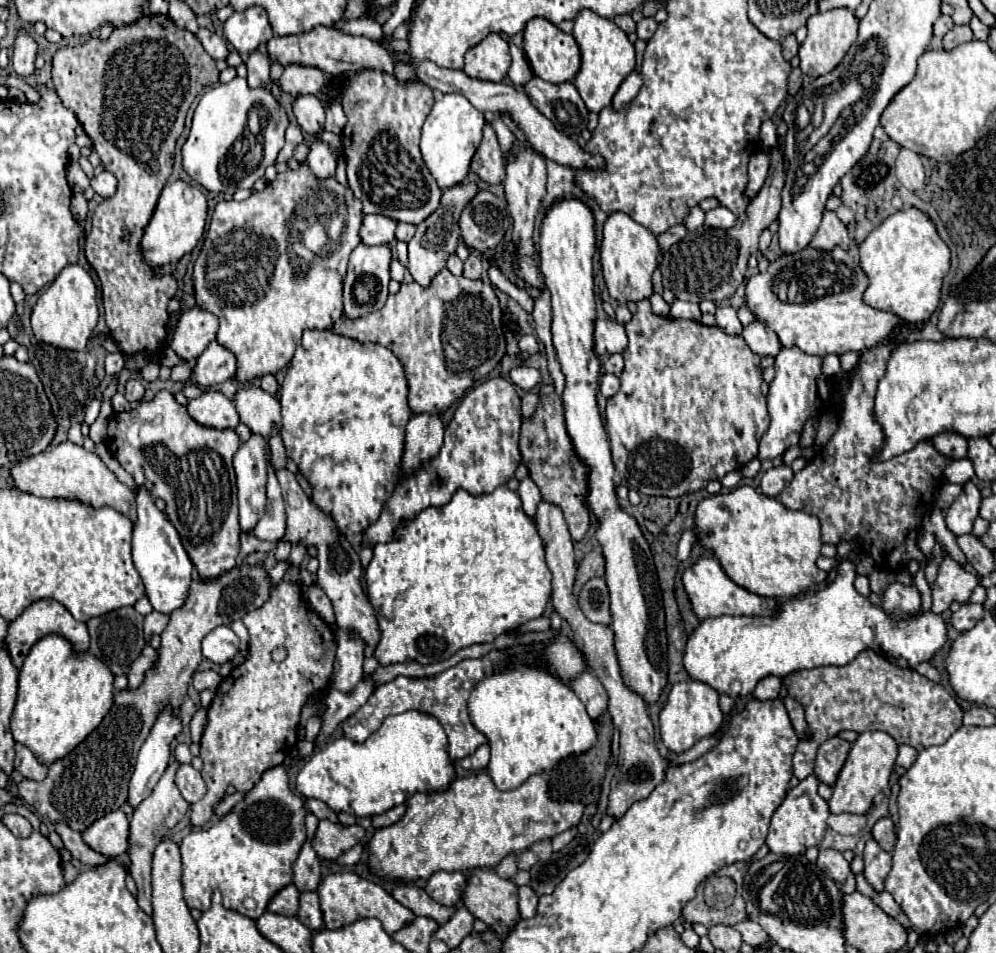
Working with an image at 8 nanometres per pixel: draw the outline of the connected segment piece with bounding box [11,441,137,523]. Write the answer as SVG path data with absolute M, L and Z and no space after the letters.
M63 441L61 445L49 447L47 451L29 457L27 461L19 461L13 471L15 487L27 493L33 493L37 497L63 497L63 499L77 499L85 505L91 505L95 509L101 507L113 507L115 511L127 515L133 523L137 519L135 511L135 493L125 487L107 467L105 463L91 451L85 451L83 447L73 445L71 441Z

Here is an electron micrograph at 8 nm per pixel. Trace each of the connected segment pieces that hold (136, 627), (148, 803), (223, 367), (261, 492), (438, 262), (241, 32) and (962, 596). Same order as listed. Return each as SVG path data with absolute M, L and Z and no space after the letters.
M121 607L87 621L87 627L91 635L91 647L89 647L91 655L103 661L113 675L127 675L131 669L131 663L141 655L145 647L143 615L139 615L133 607Z
M173 761L165 775L159 779L159 783L155 785L155 789L151 791L151 795L135 809L133 817L131 817L131 833L129 833L129 857L131 857L131 877L135 879L137 883L137 889L139 889L139 897L137 897L137 903L139 907L151 915L151 861L153 861L153 851L155 847L159 845L159 841L163 839L163 835L173 829L181 819L183 815L187 813L189 805L187 801L181 797L179 789L175 787L175 767L179 767L179 761Z
M209 343L207 349L199 355L195 367L191 367L189 381L201 387L219 385L233 377L237 367L235 357L225 347L219 347L219 343Z
M251 435L251 439L239 447L233 458L241 531L253 531L265 511L265 447L267 441L263 437Z
M463 181L451 189L445 189L441 195L441 205L423 223L417 225L417 231L415 231L413 239L409 241L409 263L407 263L411 275L417 283L423 283L423 285L431 283L435 273L439 273L445 267L447 257L455 253L457 241L459 241L461 211L475 195L477 195L477 183L473 183L473 181Z
M249 7L243 13L233 13L225 25L225 39L241 53L247 55L273 37L267 13L263 7Z
M935 545L933 547L933 557L941 555L943 561L937 569L937 579L933 585L933 613L943 613L945 609L949 609L951 601L959 601L959 603L967 603L971 591L979 585L979 579L971 573L967 573L957 561L953 561L947 551L943 549L943 545Z

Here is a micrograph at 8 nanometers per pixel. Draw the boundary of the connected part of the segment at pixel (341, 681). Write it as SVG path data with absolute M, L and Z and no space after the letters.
M337 633L337 657L331 677L333 689L341 693L351 693L363 679L363 645L363 639L353 633Z

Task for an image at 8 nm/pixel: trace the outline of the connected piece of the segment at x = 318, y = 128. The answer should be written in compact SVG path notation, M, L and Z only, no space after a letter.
M301 95L299 99L295 99L293 101L293 113L295 113L297 123L301 125L301 129L307 135L315 137L317 133L323 131L325 107L315 95Z

